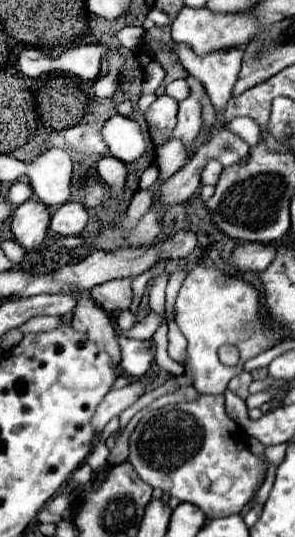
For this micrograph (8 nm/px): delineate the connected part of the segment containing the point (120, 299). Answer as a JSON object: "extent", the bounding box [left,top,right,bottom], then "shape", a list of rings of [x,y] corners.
{"extent":[87,278,133,312],"shape":[[[131,278],[123,280],[111,280],[107,284],[99,284],[93,290],[87,292],[105,312],[115,312],[115,310],[129,310],[133,302],[133,288],[131,288]]]}

